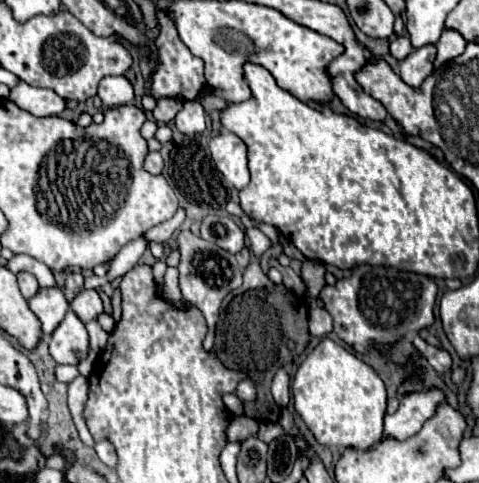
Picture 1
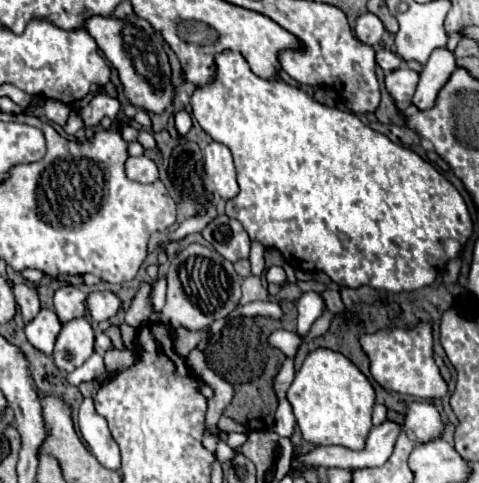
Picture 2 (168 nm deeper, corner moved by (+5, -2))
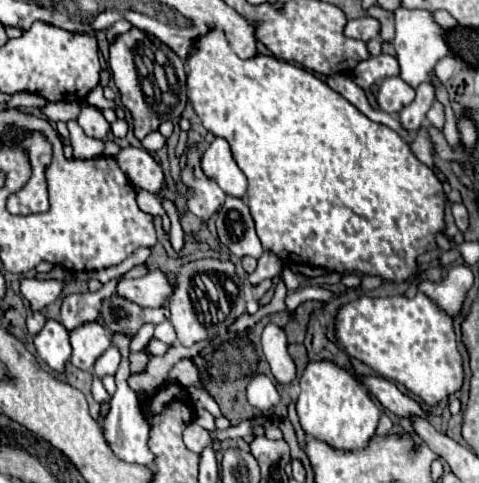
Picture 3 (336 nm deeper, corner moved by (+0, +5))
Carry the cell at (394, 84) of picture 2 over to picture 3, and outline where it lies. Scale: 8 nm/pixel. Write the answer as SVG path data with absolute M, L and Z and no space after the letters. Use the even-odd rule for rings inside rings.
M387 77L377 93L377 105L385 113L399 113L415 97L415 91L401 81L401 77Z

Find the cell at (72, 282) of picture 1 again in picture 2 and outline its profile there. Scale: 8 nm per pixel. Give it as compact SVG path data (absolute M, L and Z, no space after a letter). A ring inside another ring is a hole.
M64 284L54 294L54 310L60 322L68 322L78 316L86 316L86 294L70 284Z

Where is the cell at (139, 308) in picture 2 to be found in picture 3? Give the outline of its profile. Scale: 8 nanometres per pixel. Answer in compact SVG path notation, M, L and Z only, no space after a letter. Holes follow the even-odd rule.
M113 337L113 345L121 347L123 351L123 361L115 373L115 379L117 379L117 391L115 395L111 397L109 405L109 413L107 417L103 419L103 429L105 429L105 437L107 441L113 445L113 451L117 453L117 457L121 457L123 461L129 461L129 463L139 463L139 465L147 465L151 467L153 465L153 459L155 455L151 453L147 441L149 441L149 431L151 431L151 425L147 421L147 415L139 403L139 397L137 393L127 385L127 377L129 377L129 361L127 361L127 355L129 355L129 337Z

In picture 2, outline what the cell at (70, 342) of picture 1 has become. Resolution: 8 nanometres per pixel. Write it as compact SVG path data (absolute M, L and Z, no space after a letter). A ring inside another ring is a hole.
M74 318L62 324L52 354L54 364L64 372L72 372L80 364L84 364L92 354L94 354L94 330L90 322L86 318ZM66 352L72 352L74 360L66 360Z

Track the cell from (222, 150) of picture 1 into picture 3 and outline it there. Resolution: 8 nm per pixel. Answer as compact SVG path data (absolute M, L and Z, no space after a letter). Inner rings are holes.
M215 139L201 157L203 173L213 179L227 195L243 197L247 191L247 177L237 167L229 143L225 139Z

